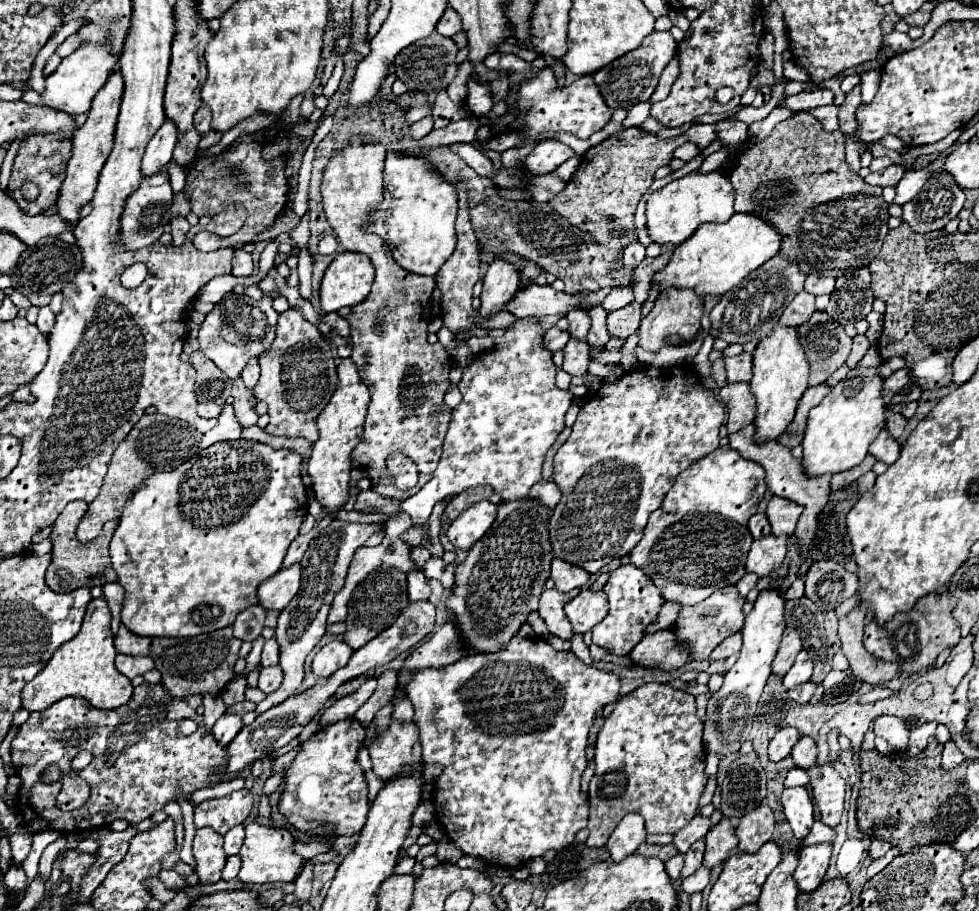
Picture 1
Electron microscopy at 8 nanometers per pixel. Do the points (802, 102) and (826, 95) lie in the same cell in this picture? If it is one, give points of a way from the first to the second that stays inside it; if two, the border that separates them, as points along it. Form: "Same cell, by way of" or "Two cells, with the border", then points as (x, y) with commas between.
Same cell, by way of (823, 101)

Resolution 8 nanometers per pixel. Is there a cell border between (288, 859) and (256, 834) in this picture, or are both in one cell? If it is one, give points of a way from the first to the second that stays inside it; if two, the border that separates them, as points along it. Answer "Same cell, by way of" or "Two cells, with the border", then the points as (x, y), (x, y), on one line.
Same cell, by way of (268, 852)

